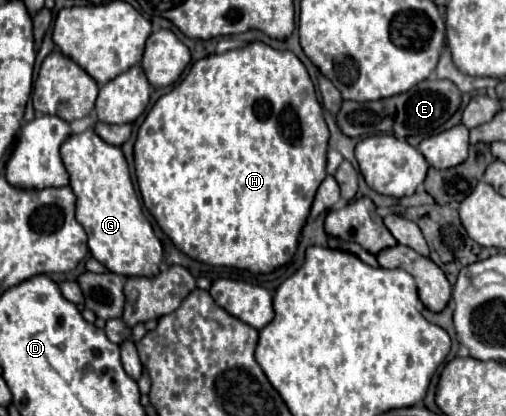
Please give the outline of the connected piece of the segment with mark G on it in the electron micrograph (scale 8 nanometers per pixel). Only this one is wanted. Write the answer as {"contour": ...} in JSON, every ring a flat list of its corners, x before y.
{"contour":[[89,127,83,133,69,135,69,139,61,145,61,159,71,175,69,187,77,197,75,215,81,227,87,231,91,255,109,271,127,277,151,277,159,273,163,247,153,233,151,223,143,217,121,147,109,145,93,131,93,127]]}

